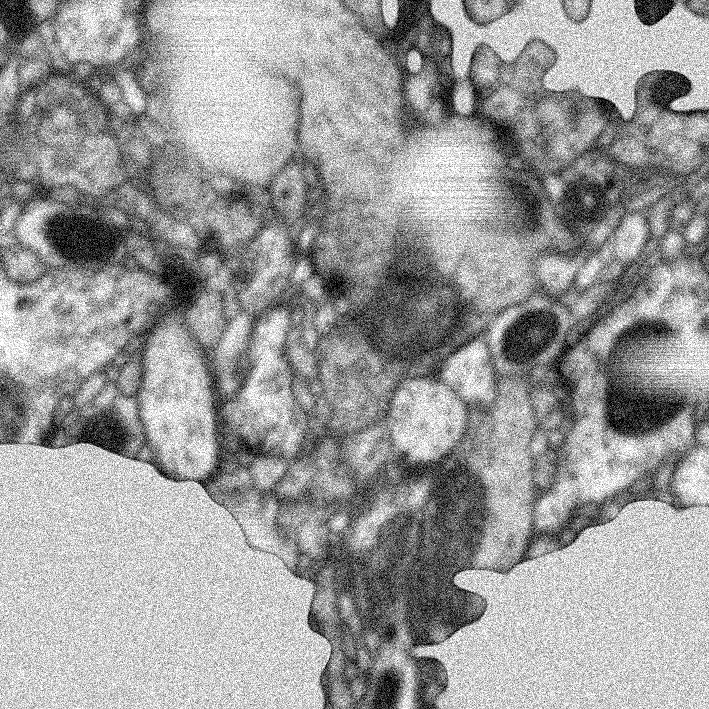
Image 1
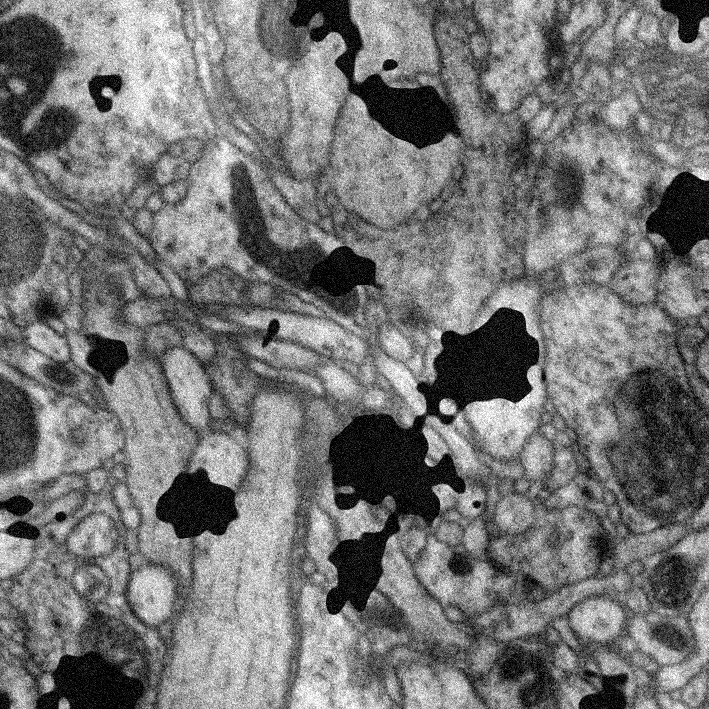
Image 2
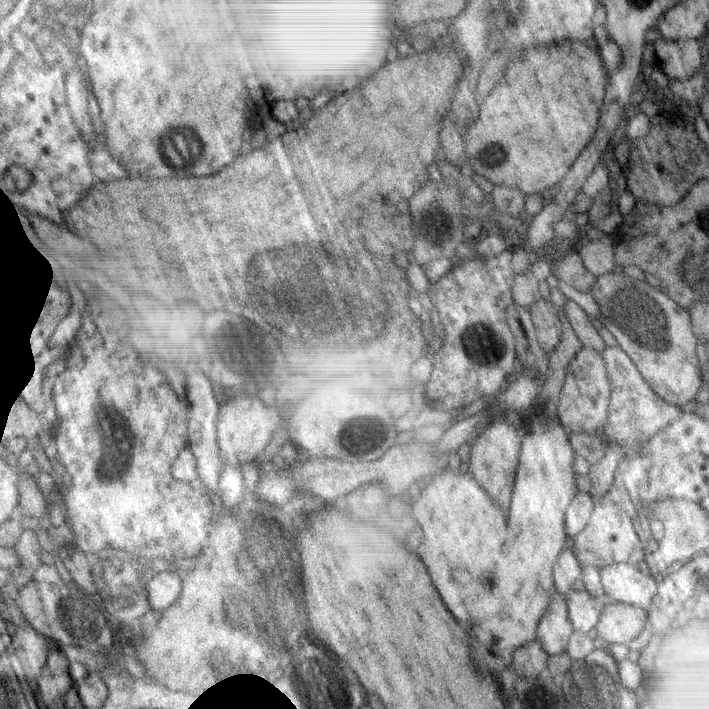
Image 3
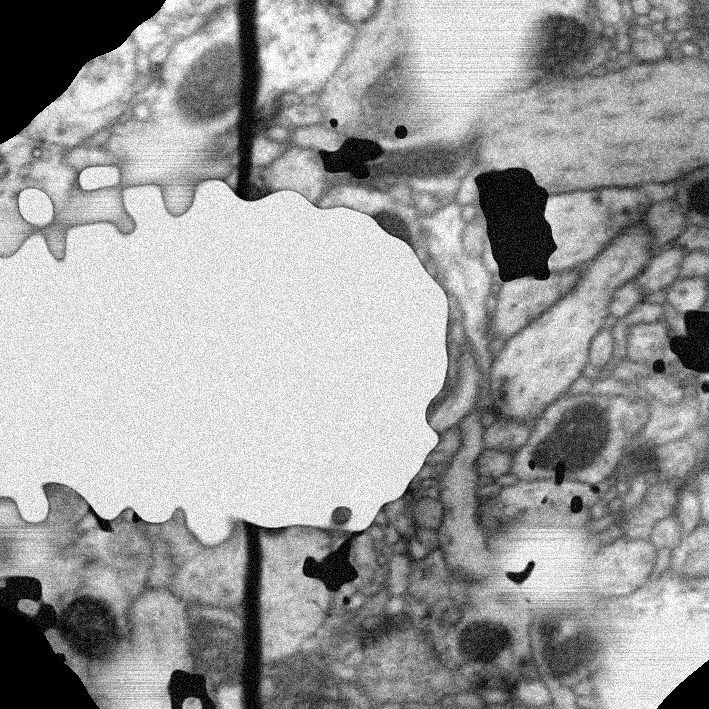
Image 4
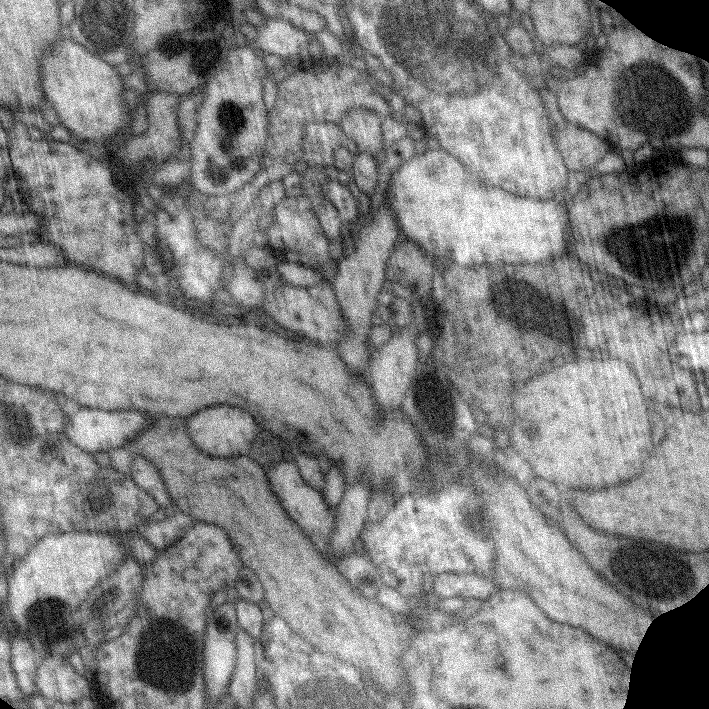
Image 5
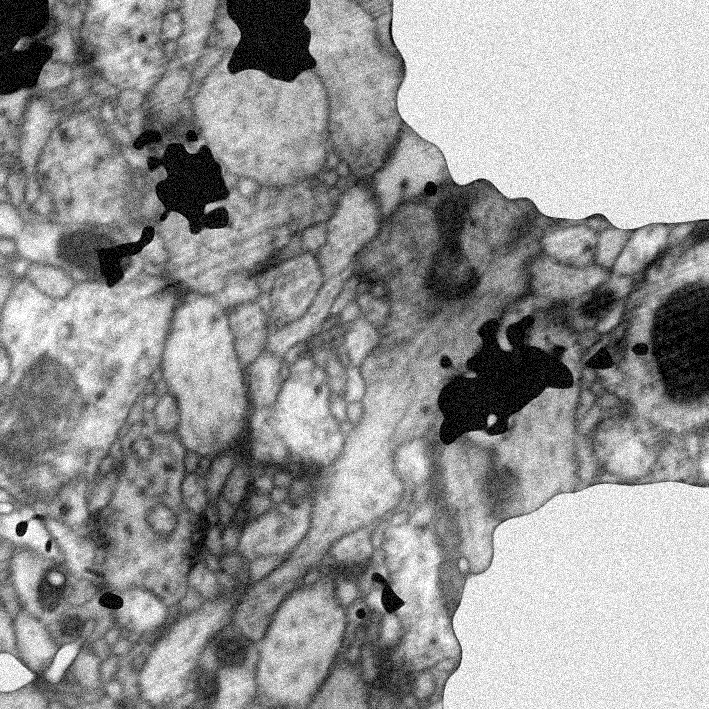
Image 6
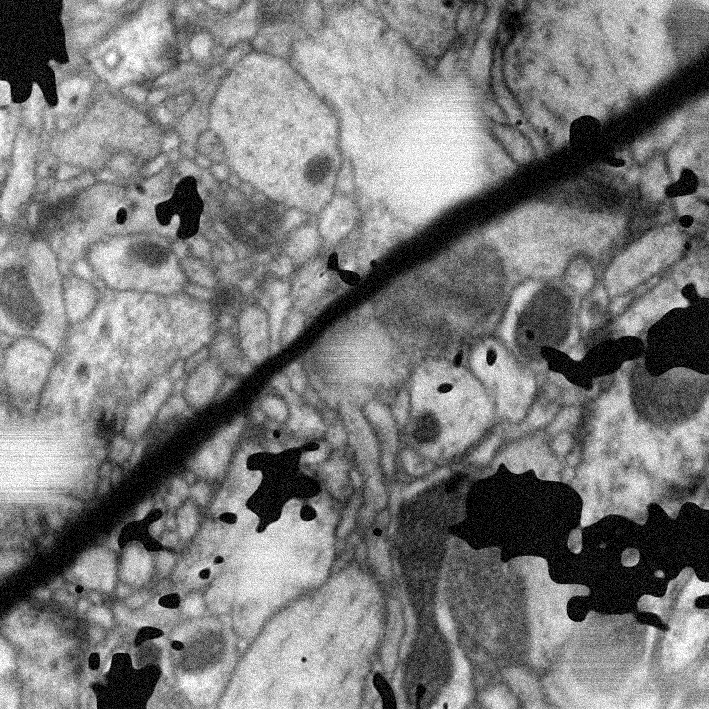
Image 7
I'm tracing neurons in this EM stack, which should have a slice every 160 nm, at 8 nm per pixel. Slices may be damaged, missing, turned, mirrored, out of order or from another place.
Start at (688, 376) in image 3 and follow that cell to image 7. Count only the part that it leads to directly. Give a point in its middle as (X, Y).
(139, 416)

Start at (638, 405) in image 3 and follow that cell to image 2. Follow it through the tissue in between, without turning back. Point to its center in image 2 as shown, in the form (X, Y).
(581, 545)

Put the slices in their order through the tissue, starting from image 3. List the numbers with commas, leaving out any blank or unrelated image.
3, 4, 7, 1, 6, 2, 5

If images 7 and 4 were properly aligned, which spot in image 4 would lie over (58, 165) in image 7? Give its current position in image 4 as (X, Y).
(459, 699)

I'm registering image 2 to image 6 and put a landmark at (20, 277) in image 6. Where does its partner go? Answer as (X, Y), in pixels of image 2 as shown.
(661, 284)

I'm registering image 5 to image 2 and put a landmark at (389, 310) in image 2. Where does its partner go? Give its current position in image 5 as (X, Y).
(438, 344)

